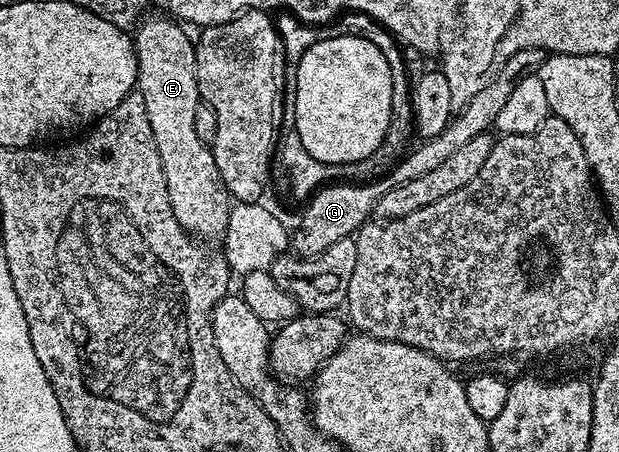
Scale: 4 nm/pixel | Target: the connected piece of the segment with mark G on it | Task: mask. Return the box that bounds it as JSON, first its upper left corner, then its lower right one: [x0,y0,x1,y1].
[292,47,547,259]

